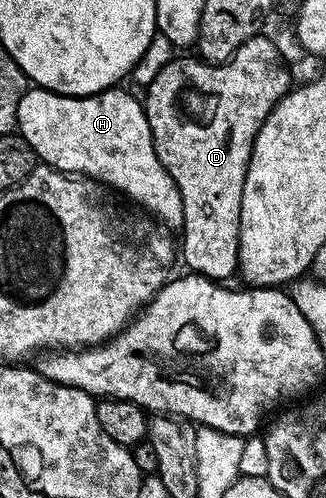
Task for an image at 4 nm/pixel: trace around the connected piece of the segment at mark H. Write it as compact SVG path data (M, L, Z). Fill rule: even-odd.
M113 87L92 97L67 97L61 93L51 93L49 89L29 88L18 103L16 129L20 136L26 139L26 143L30 143L30 147L43 164L57 169L60 173L99 181L101 185L117 194L125 193L133 201L133 206L141 205L136 207L155 218L163 228L169 231L179 230L184 224L182 195L174 179L170 179L166 167L162 167L158 159L143 104L122 90L123 88Z

